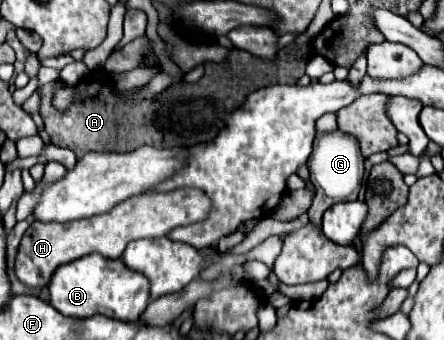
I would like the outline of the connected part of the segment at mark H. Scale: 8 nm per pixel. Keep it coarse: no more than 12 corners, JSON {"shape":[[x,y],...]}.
{"shape":[[200,189],[130,197],[68,223],[34,221],[16,275],[46,287],[62,263],[206,221]]}

